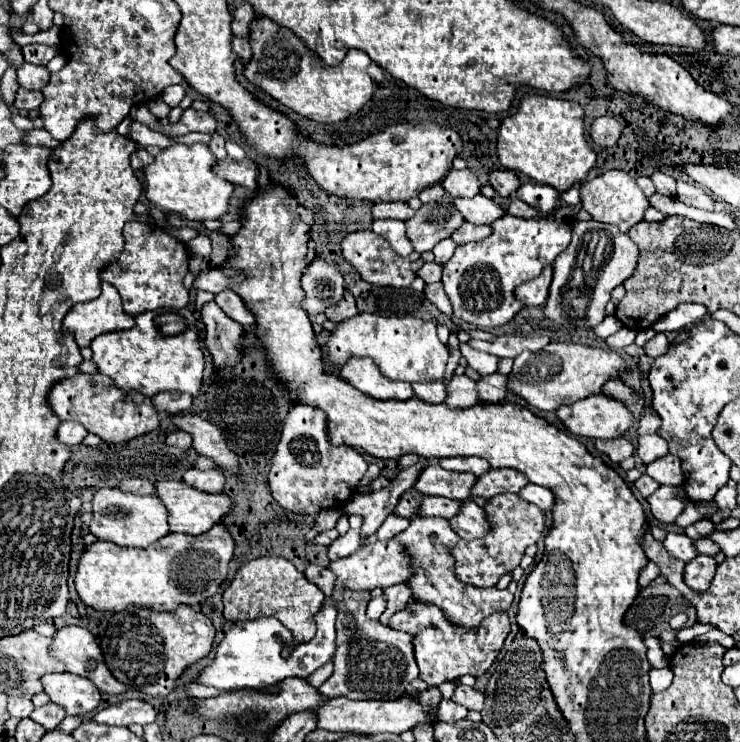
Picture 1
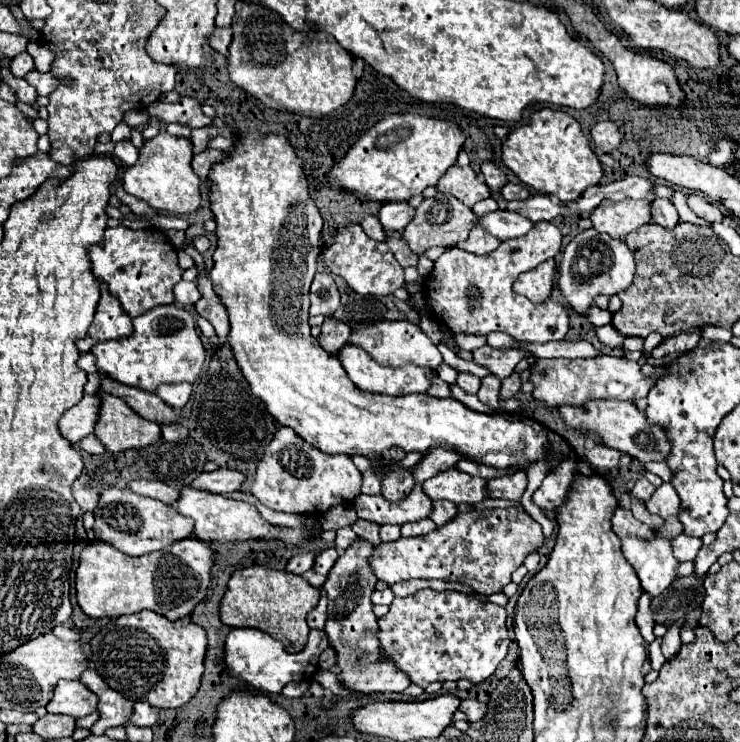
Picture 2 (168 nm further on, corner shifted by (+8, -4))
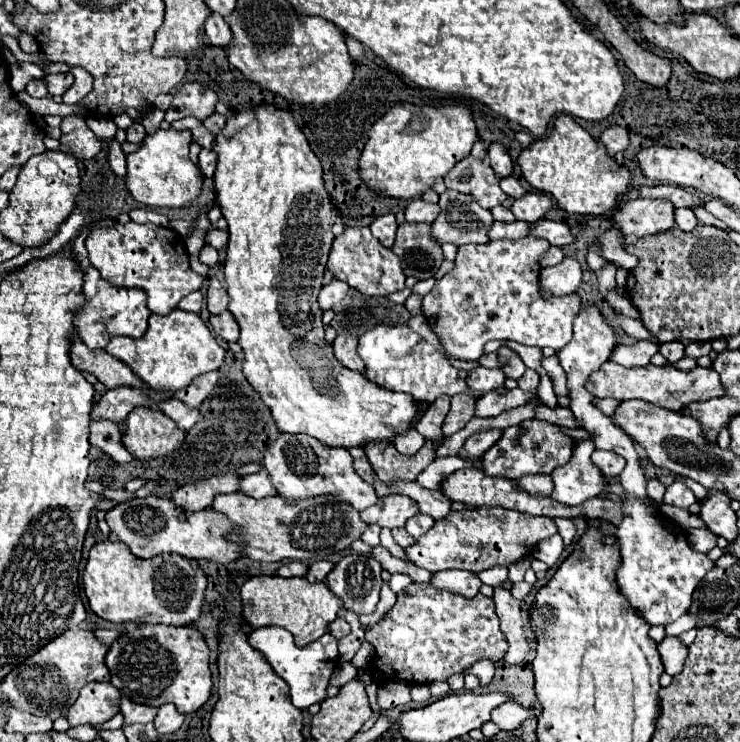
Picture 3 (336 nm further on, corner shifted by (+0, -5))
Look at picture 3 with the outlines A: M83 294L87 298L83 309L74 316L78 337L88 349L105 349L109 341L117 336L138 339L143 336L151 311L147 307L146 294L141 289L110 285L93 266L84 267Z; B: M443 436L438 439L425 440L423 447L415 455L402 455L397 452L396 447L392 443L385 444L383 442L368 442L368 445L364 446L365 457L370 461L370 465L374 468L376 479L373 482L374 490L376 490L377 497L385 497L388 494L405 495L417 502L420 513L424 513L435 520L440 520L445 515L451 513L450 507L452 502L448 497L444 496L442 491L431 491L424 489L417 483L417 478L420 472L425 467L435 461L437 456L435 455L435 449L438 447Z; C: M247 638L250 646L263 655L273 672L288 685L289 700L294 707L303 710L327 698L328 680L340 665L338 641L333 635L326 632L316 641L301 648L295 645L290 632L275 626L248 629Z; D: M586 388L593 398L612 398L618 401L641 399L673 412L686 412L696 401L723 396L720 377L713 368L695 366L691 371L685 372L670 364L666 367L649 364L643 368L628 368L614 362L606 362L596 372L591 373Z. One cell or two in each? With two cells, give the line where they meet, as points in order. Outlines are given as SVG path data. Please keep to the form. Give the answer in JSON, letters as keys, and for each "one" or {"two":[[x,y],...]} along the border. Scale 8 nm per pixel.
{"A":"one","B":{"two":[[376,478],[388,485],[398,480],[416,481]]},"C":"one","D":"one"}

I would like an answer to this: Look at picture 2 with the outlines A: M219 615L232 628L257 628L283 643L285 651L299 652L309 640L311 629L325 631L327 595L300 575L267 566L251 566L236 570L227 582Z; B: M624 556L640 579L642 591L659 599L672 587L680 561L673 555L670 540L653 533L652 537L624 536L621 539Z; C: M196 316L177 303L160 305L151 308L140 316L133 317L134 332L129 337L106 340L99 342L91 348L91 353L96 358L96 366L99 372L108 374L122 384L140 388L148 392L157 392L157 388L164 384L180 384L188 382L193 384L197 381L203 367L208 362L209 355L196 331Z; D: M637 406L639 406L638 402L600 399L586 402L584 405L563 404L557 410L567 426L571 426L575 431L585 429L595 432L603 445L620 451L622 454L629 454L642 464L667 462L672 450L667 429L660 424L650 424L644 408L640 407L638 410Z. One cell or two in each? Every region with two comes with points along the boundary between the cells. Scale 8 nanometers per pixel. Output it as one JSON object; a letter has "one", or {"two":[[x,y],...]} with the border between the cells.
{"A":{"two":[[321,589],[316,605],[306,616],[306,622],[310,629]]},"B":"one","C":"one","D":"one"}

